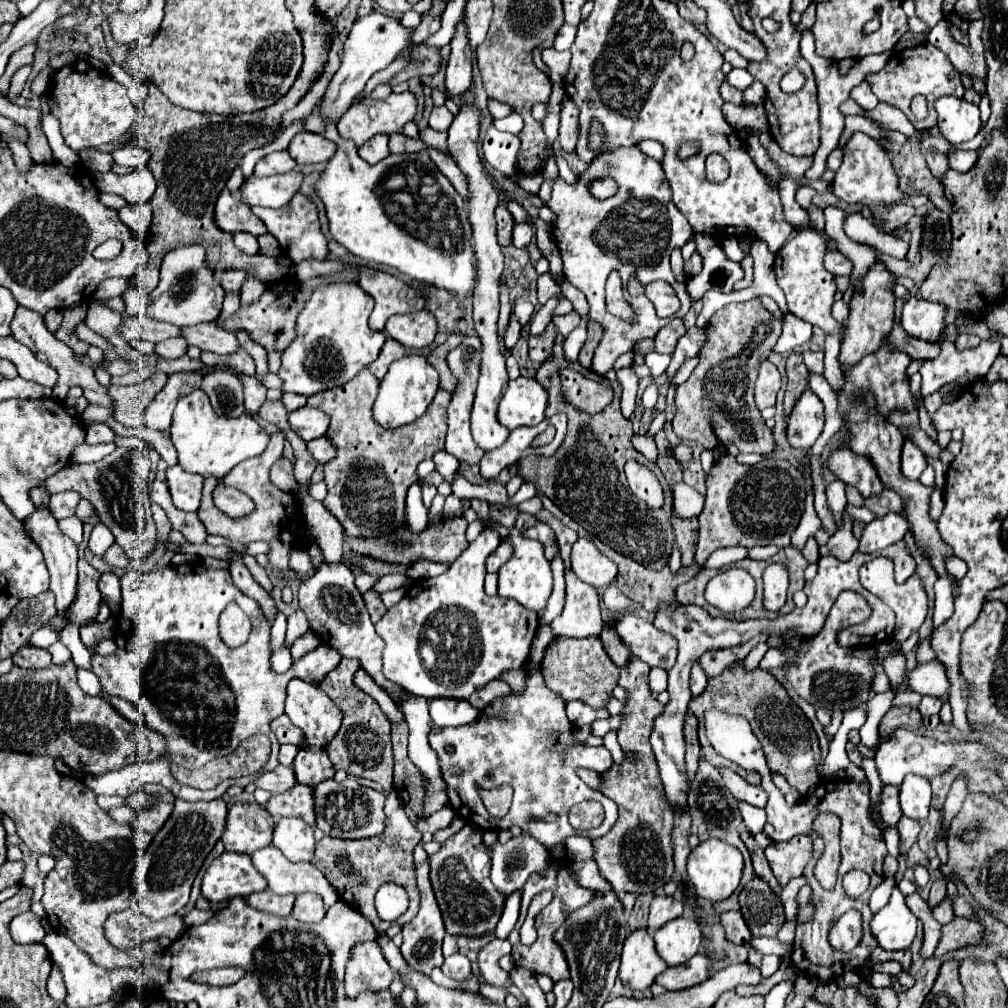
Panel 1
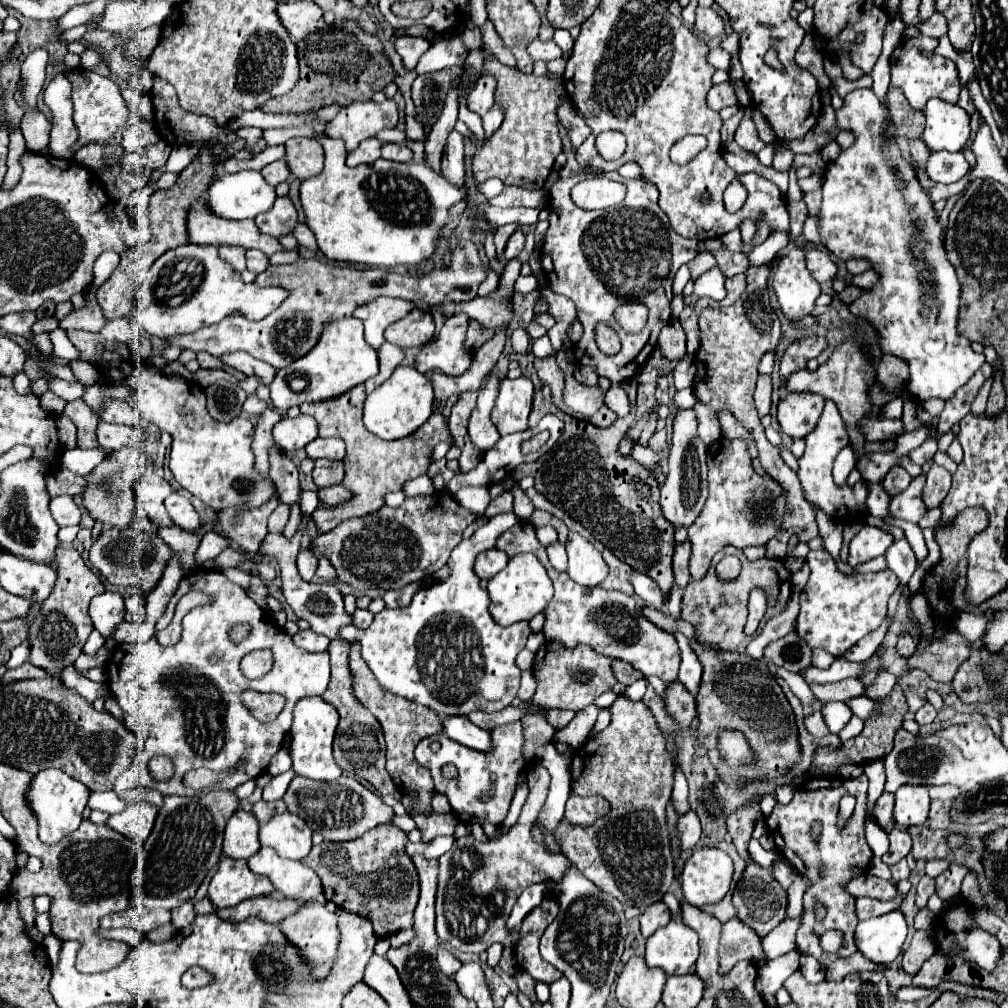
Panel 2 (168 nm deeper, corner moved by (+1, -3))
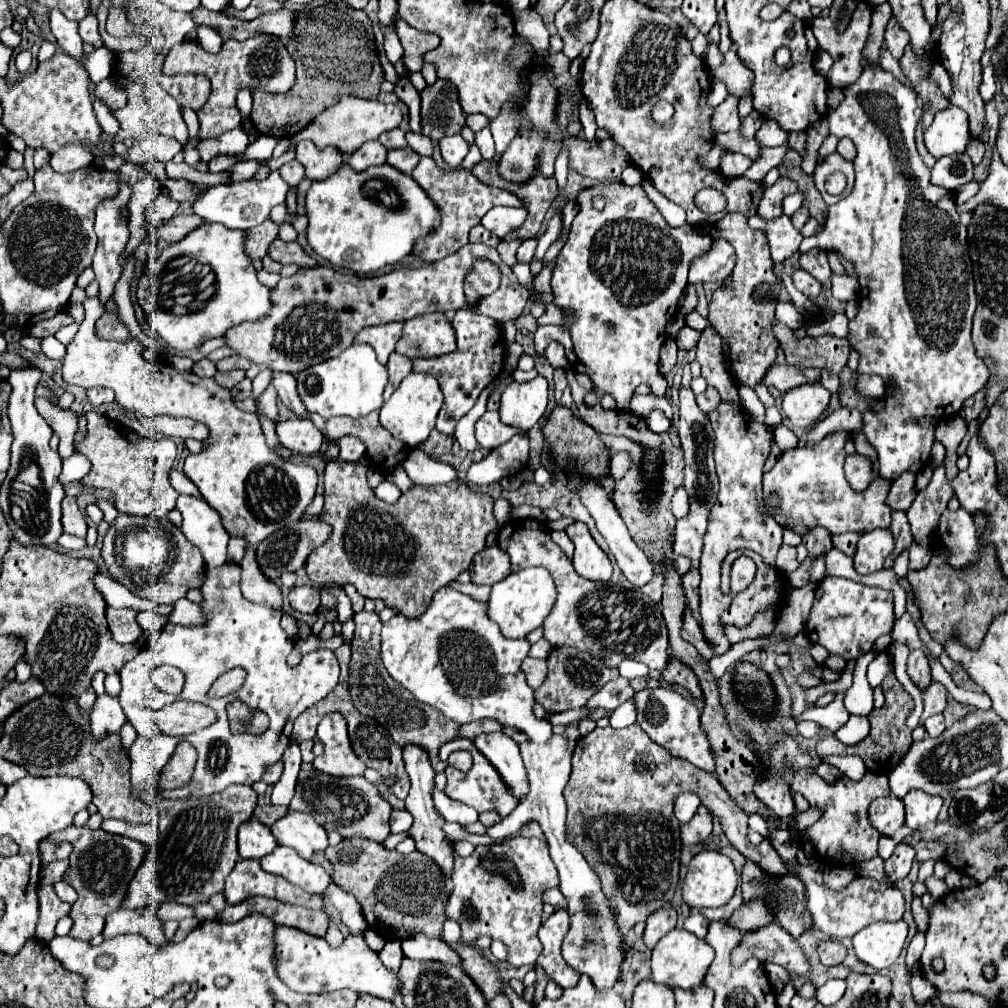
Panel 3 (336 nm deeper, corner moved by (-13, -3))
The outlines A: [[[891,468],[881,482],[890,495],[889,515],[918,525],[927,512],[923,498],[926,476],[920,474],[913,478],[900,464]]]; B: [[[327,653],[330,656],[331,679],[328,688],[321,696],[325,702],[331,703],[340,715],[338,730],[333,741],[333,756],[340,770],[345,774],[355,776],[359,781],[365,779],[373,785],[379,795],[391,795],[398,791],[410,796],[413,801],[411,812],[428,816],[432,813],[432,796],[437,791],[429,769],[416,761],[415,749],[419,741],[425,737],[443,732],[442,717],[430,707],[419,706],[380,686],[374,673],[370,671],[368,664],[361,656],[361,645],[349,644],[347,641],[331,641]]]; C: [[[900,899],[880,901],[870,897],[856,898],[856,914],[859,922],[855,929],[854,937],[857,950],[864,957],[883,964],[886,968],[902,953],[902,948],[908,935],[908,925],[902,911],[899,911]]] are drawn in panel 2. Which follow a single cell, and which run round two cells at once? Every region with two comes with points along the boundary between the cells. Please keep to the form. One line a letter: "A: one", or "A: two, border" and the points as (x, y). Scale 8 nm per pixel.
A: two, border (913, 478), (907, 487), (890, 496)
B: two, border (351, 644), (348, 666), (353, 691), (382, 729), (386, 747), (385, 768), (397, 790)
C: two, border (897, 910), (894, 909), (880, 916), (859, 920)

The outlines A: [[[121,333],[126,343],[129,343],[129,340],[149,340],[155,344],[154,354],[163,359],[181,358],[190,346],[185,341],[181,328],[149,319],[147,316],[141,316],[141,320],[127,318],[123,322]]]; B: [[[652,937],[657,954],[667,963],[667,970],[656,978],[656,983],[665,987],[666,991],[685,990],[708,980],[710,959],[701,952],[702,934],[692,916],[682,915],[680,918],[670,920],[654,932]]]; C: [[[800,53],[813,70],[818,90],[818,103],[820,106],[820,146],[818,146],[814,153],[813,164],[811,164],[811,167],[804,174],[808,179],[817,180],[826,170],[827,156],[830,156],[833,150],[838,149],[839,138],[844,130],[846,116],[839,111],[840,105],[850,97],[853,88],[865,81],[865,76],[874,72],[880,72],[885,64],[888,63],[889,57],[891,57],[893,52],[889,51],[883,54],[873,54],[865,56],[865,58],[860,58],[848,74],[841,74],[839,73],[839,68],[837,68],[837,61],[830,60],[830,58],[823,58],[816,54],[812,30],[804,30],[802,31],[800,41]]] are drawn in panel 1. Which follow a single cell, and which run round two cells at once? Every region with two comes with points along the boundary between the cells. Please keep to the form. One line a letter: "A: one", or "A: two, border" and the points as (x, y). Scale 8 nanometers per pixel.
A: two, border (183, 337), (169, 337), (155, 345)
B: two, border (700, 952), (697, 952), (680, 964), (668, 967)
C: one

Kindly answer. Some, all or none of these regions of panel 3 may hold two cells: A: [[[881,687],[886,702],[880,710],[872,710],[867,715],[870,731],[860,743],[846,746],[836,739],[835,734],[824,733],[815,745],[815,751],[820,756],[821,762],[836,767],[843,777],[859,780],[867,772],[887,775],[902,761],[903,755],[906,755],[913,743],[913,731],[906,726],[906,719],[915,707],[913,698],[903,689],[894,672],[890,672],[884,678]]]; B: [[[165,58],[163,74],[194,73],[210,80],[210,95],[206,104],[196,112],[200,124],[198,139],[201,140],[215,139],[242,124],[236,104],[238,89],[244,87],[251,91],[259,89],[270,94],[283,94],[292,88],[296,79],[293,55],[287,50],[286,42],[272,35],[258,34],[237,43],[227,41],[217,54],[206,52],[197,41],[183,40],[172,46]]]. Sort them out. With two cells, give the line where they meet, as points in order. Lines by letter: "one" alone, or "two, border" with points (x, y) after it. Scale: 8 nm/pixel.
A: two, border (821, 758), (825, 754), (856, 755), (863, 762), (867, 771)
B: one

